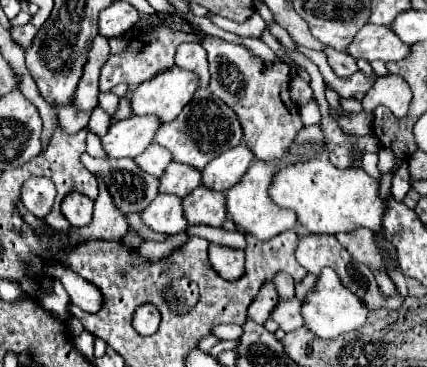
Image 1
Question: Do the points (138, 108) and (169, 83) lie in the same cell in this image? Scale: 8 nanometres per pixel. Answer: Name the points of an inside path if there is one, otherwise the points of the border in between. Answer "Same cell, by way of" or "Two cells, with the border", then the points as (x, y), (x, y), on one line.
Same cell, by way of (158, 103)

